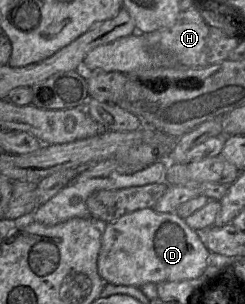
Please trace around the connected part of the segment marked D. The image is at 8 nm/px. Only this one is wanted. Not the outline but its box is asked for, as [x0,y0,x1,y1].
[97,208,209,288]

